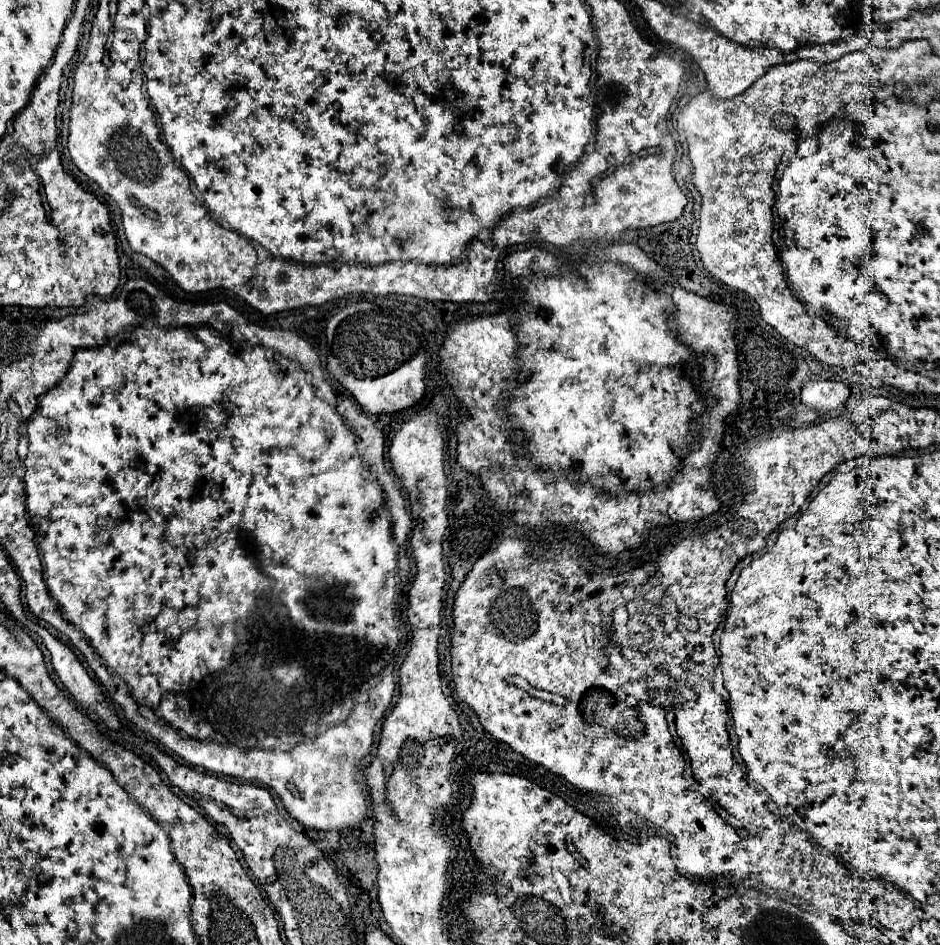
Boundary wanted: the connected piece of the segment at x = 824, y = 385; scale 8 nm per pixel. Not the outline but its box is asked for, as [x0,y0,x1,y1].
[801,379,849,411]

